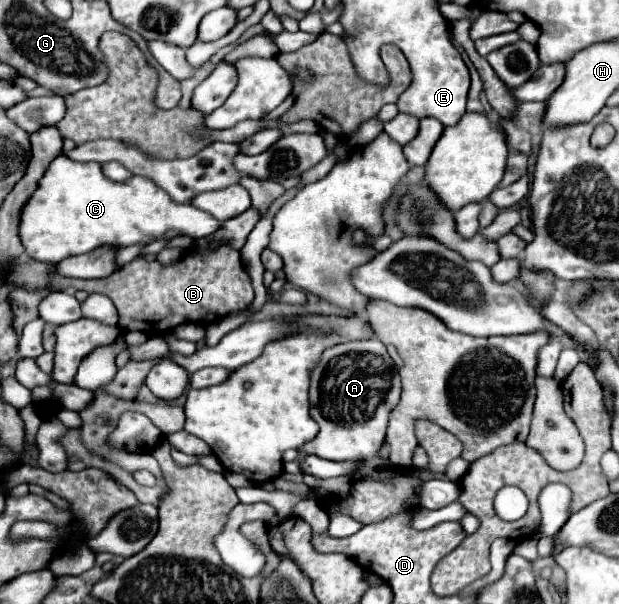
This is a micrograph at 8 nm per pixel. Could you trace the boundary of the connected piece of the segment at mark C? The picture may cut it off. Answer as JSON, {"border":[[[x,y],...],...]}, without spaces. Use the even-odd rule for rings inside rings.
{"border":[[[58,156],[38,182],[38,188],[20,210],[20,242],[30,258],[54,262],[86,254],[102,244],[126,248],[138,242],[154,242],[158,238],[192,236],[206,238],[220,228],[216,218],[186,204],[174,204],[152,180],[130,176],[126,182],[112,182],[102,174],[98,162],[72,162]]]}

